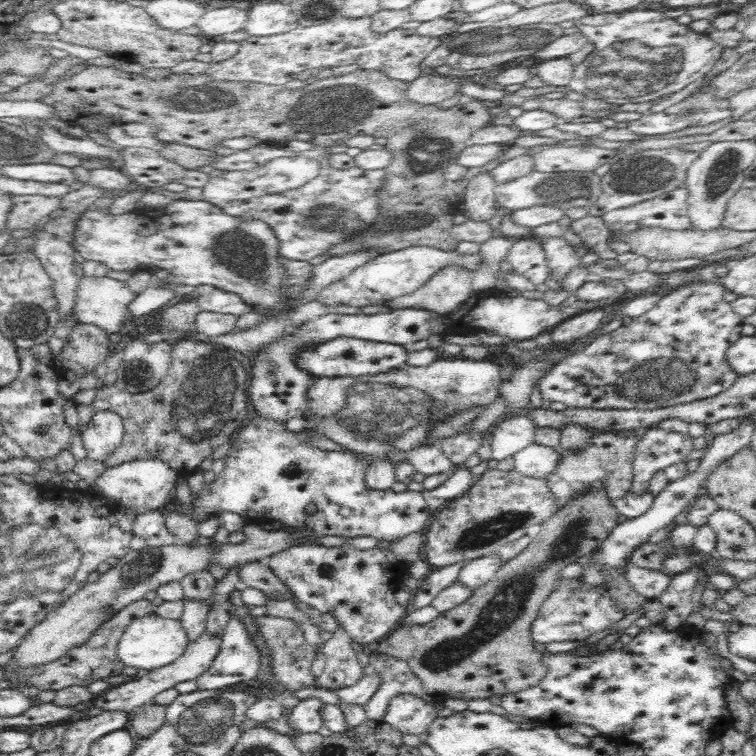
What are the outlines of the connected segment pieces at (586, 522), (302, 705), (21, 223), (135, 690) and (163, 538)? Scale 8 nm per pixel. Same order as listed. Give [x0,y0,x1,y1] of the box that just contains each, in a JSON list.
[[377,489,620,701],[282,697,324,734],[6,195,60,230],[89,632,221,714],[133,509,179,548]]

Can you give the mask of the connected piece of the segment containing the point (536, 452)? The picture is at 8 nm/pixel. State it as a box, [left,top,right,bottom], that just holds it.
[514,443,562,480]

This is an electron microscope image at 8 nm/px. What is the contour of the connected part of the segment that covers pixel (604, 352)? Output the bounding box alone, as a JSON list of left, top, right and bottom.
[539,283,743,410]

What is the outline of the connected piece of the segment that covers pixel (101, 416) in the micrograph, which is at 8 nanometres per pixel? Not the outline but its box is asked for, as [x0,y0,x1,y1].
[81,412,123,462]

